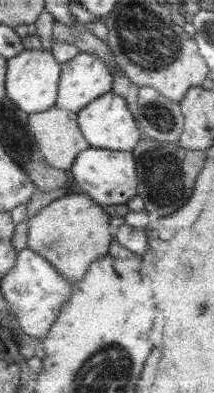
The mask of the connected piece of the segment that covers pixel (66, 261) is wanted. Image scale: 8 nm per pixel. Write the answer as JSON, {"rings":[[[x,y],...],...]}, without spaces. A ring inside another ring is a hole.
{"rings":[[[82,190],[67,193],[53,201],[28,223],[29,247],[47,257],[73,283],[86,279],[92,265],[109,256],[111,243],[116,239],[111,215]]]}

